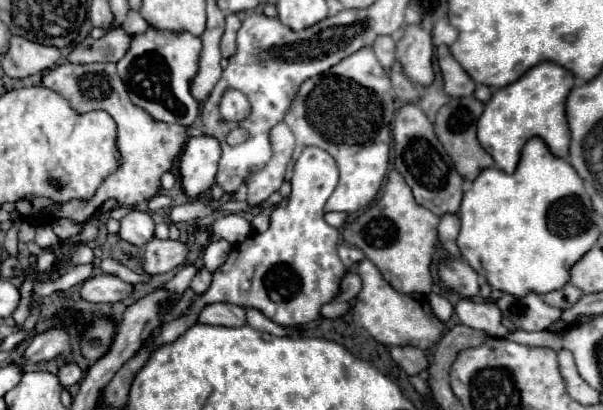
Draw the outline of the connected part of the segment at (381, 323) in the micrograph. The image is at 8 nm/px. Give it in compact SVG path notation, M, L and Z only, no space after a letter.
M367 258L359 262L357 274L363 280L363 290L359 292L359 296L353 302L351 316L353 316L353 322L357 326L365 328L377 342L381 342L385 346L413 344L415 348L429 350L429 348L433 348L441 340L441 336L445 332L445 324L431 312L427 298L425 298L425 304L423 304L421 296L397 292L381 276L377 266L371 260L367 260Z

